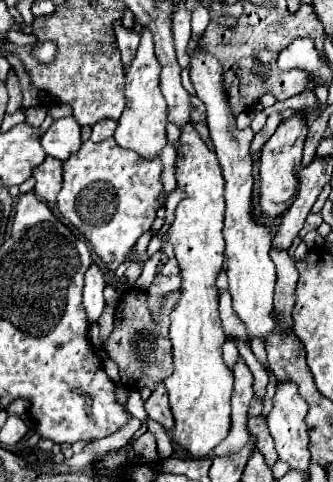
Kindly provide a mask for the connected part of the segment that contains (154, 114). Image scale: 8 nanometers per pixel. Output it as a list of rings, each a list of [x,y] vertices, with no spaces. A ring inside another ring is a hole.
[[[148,29],[142,31],[142,39],[136,51],[136,57],[132,65],[126,69],[126,109],[118,121],[118,129],[114,133],[114,139],[120,147],[136,151],[144,159],[152,159],[160,153],[160,149],[168,143],[166,141],[166,107],[164,107],[164,95],[160,91],[160,63],[154,53],[154,41],[152,33]]]

